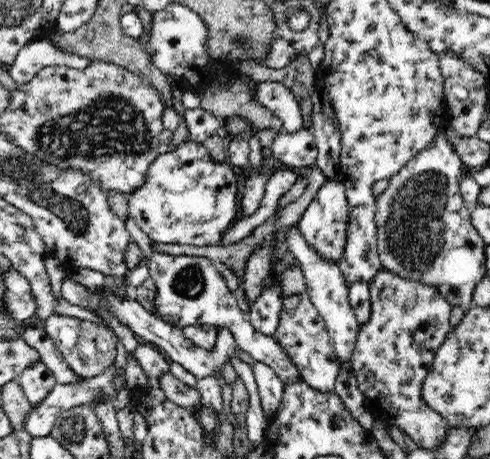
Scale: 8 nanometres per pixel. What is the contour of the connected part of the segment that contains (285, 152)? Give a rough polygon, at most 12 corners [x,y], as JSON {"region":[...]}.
{"region":[[310,130],[282,132],[271,144],[286,168],[314,167]]}

